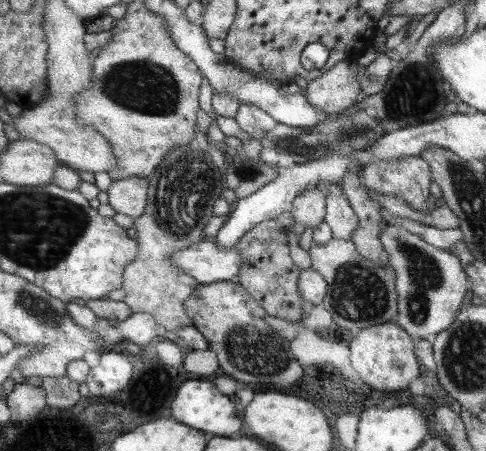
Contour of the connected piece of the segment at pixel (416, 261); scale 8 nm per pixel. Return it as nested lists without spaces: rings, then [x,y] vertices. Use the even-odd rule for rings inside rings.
[[[387,224],[378,232],[378,241],[387,253],[388,266],[395,274],[398,300],[397,316],[393,322],[417,340],[433,337],[445,330],[470,287],[459,260],[449,250],[433,247],[402,227]]]

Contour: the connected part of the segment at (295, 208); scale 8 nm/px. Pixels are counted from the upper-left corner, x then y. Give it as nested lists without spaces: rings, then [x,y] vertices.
[[[307,186],[291,202],[292,218],[295,222],[314,228],[326,213],[326,202],[324,194],[313,186]]]

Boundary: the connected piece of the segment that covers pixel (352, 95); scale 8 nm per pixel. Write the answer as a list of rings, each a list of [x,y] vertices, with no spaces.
[[[339,61],[333,69],[307,82],[305,95],[316,109],[324,113],[340,113],[357,103],[359,84],[355,80],[357,62]]]

